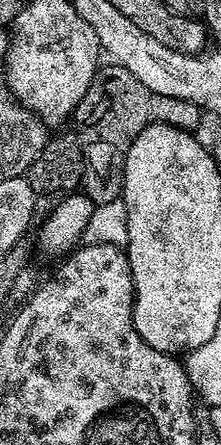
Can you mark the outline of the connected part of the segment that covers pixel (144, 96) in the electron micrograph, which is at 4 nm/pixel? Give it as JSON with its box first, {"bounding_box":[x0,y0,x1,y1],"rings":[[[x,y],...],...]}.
{"bounding_box":[74,63,202,206],"rings":[[[108,63],[97,68],[96,77],[90,83],[86,95],[78,103],[74,114],[74,132],[82,142],[86,173],[91,179],[85,180],[83,192],[88,194],[93,206],[109,201],[119,202],[124,187],[124,164],[130,151],[130,143],[138,139],[140,132],[154,124],[173,125],[179,129],[195,130],[202,117],[202,110],[186,99],[174,99],[170,95],[158,95],[138,83],[130,71],[120,65]]]}

